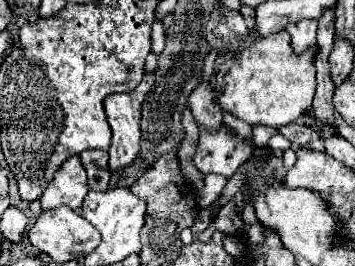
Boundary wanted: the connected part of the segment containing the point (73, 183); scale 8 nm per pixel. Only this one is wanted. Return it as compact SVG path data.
M73 155L59 167L55 179L47 185L39 201L43 209L55 209L59 205L67 205L75 213L81 213L81 203L87 191L89 191L87 173L81 165L79 155Z

